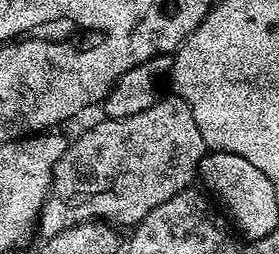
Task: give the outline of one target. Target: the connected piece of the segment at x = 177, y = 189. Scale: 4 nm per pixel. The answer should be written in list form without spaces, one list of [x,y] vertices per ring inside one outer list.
[[[163,95],[155,107],[130,115],[128,119],[101,119],[98,125],[68,142],[63,159],[53,172],[53,182],[41,208],[39,233],[42,238],[54,237],[76,225],[103,221],[114,227],[135,227],[171,195],[179,195],[198,180],[201,161],[207,150],[191,107],[176,95]]]

